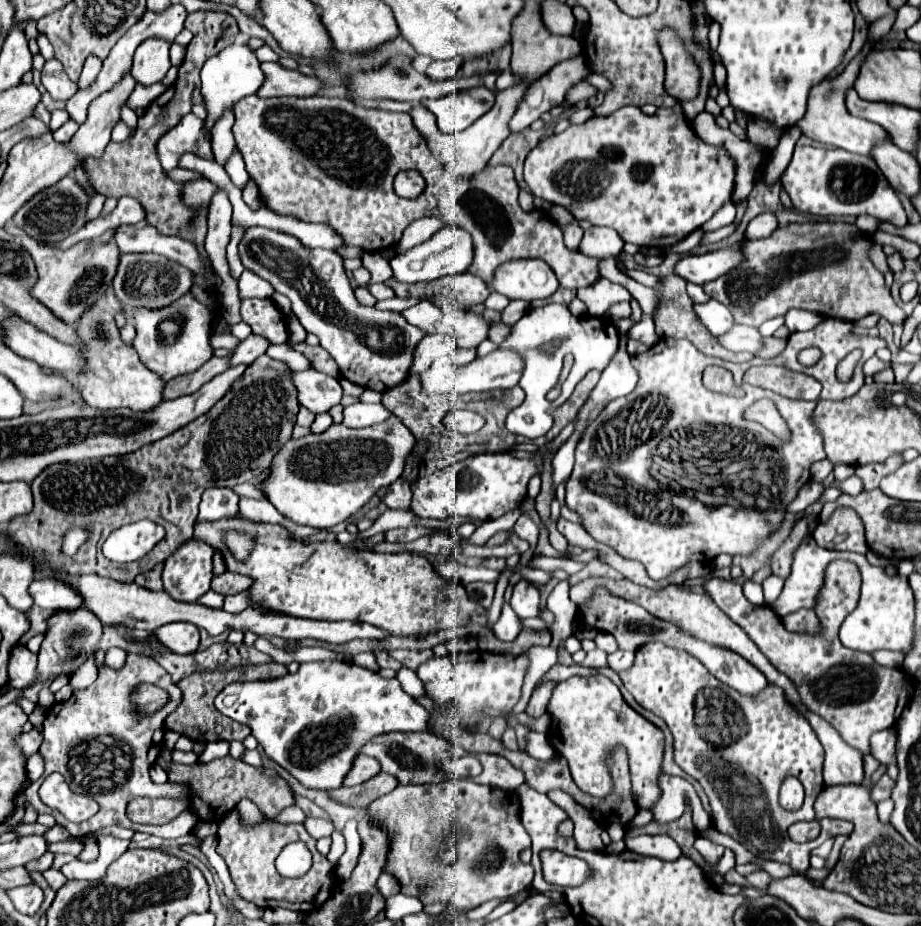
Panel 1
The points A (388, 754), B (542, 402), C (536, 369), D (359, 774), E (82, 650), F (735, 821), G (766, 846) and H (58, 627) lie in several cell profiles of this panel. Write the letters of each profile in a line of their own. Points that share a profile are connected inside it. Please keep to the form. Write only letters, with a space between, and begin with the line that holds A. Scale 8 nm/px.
A
B C
D
E H
F G

